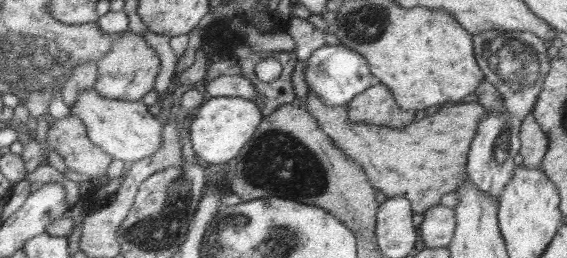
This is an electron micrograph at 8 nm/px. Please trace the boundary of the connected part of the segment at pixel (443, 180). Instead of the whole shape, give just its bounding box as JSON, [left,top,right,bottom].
[306,89,485,214]

